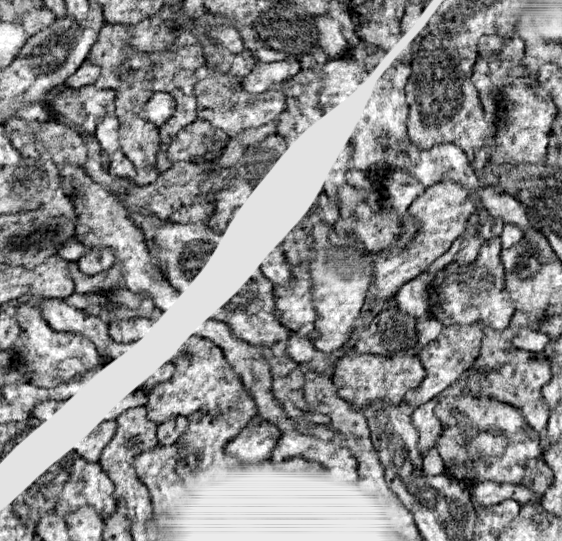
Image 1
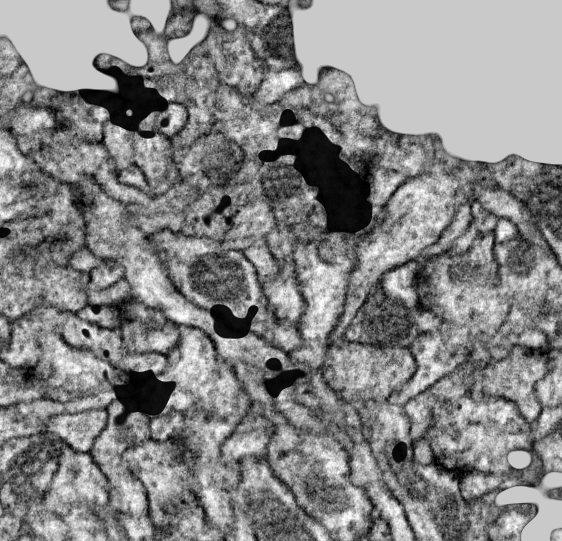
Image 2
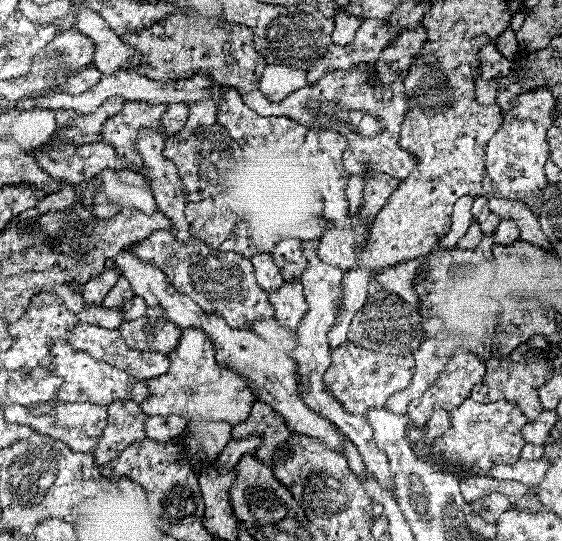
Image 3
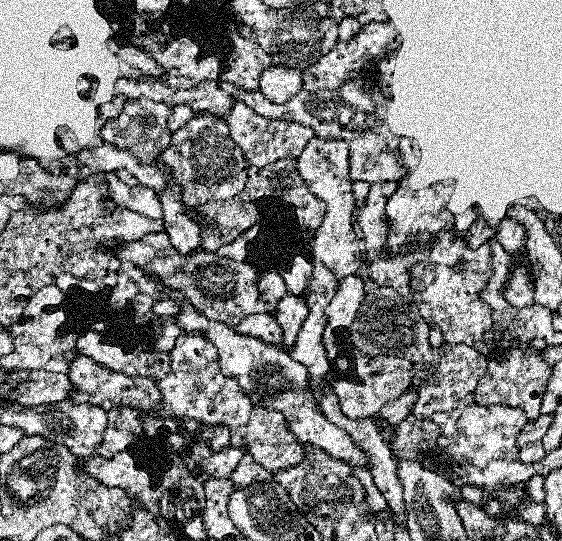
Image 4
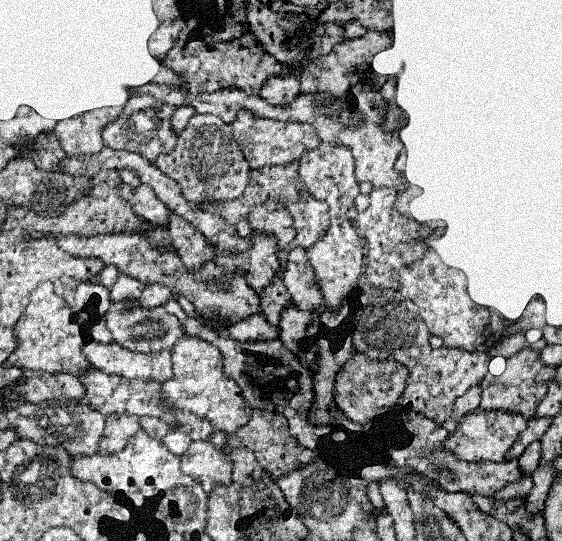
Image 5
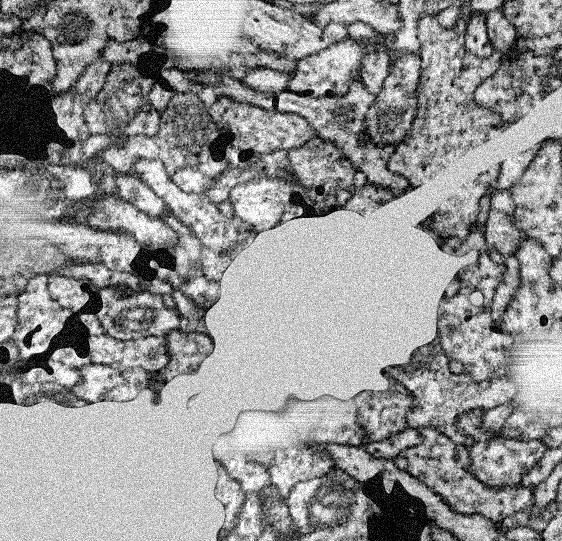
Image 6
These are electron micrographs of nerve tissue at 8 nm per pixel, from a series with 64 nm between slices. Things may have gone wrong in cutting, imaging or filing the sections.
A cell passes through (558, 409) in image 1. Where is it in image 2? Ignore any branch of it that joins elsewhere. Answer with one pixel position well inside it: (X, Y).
(552, 418)

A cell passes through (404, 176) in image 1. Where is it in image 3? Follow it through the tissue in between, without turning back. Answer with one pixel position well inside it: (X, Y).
(378, 188)

